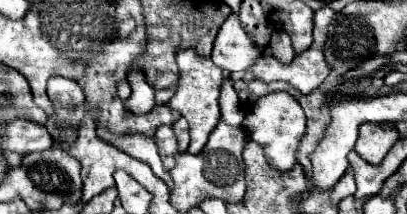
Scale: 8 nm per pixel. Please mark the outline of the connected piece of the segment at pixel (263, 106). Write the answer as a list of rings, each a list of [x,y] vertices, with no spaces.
[[[285,92],[271,93],[262,97],[255,103],[255,107],[247,113],[243,127],[249,131],[249,137],[265,149],[265,157],[273,167],[279,171],[289,171],[297,163],[295,153],[299,147],[299,141],[305,133],[305,113],[301,105]]]

